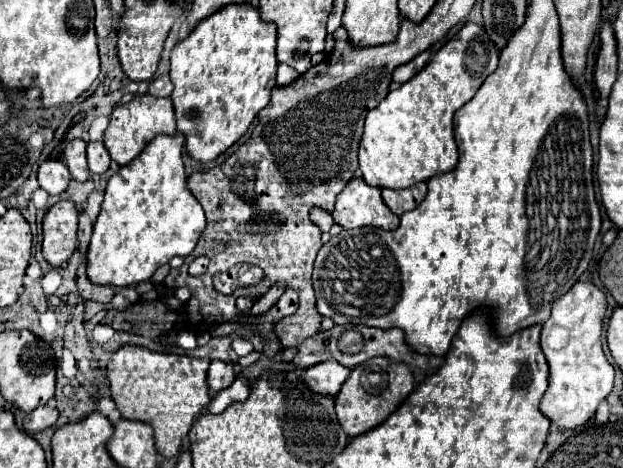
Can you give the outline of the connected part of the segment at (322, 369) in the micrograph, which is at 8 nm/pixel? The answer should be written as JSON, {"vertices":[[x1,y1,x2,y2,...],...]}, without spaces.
{"vertices":[[323,361,321,365,313,365,313,367,305,369,303,371,303,381,315,393,337,395,349,373,351,371,345,369,343,365,337,365,337,361]]}

